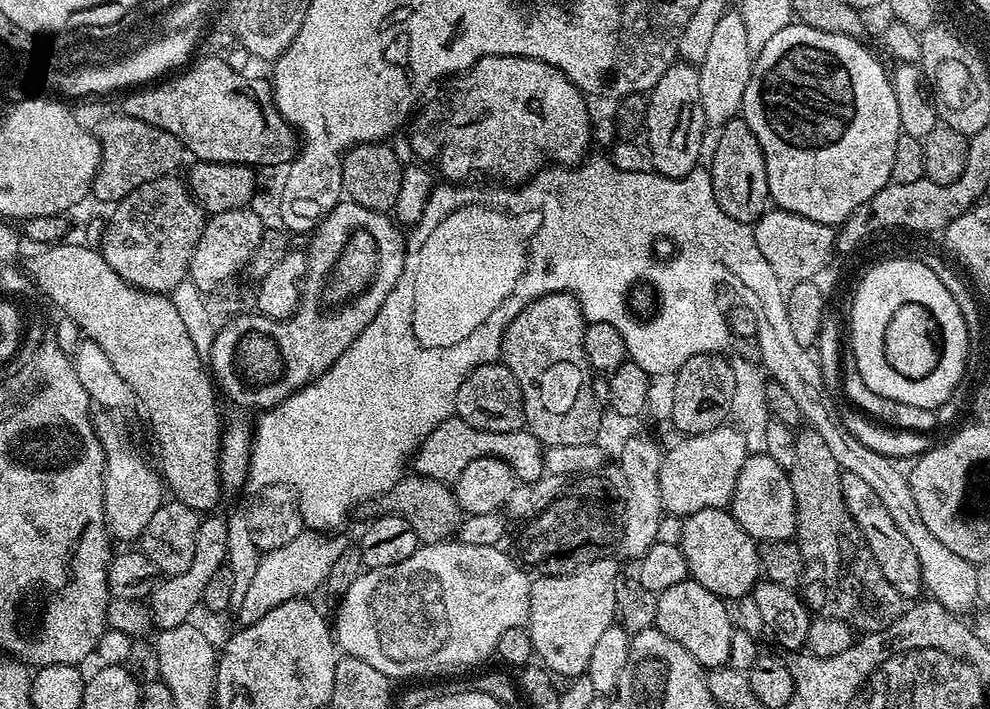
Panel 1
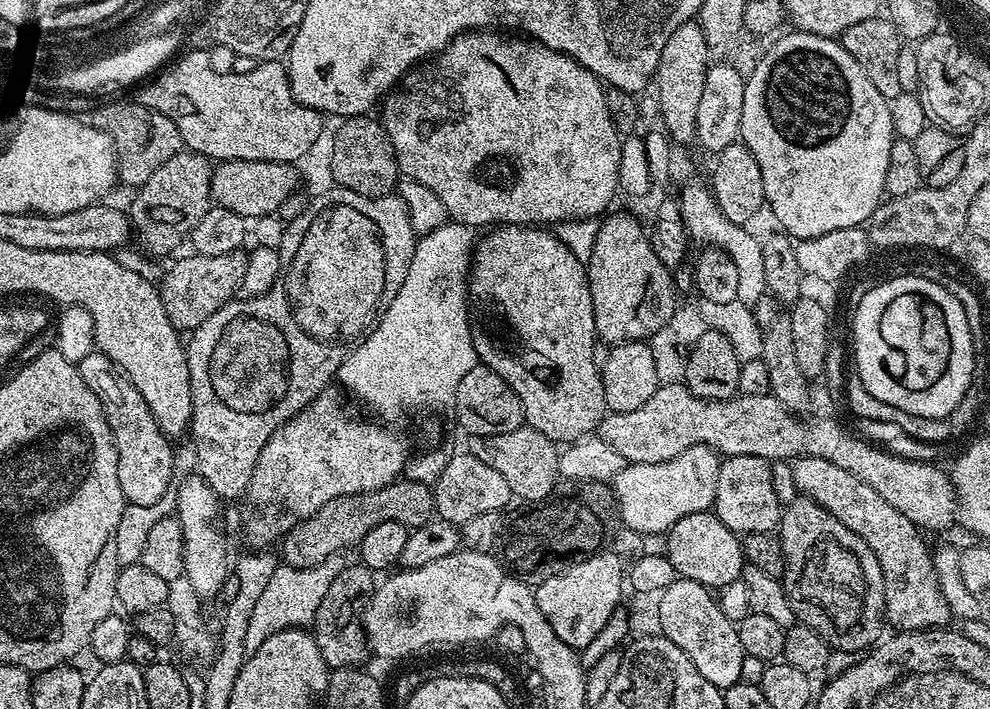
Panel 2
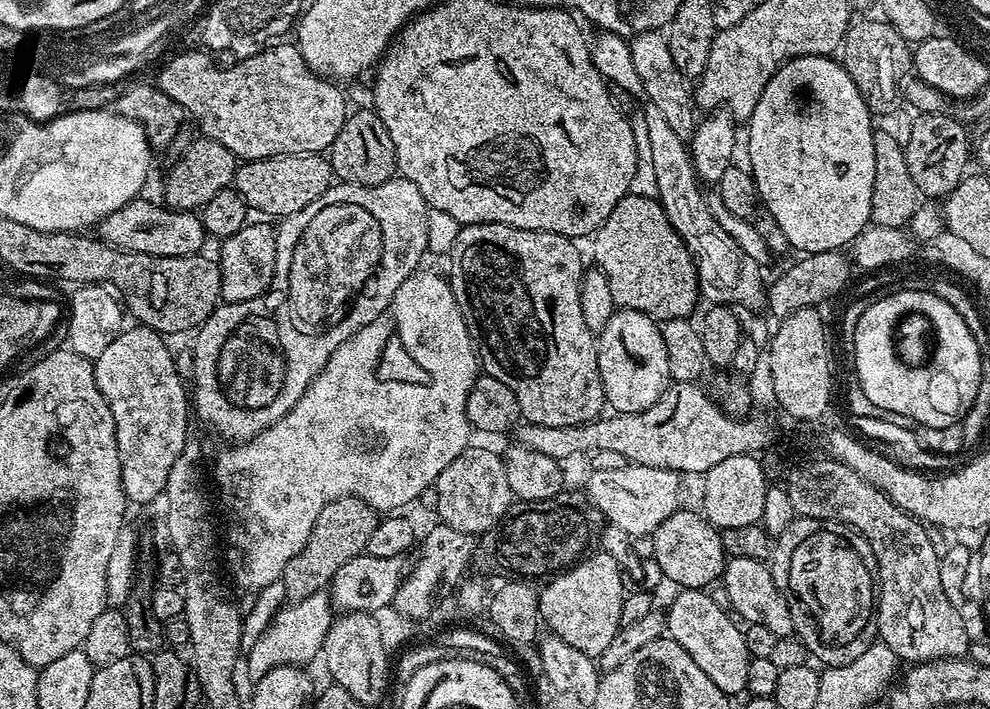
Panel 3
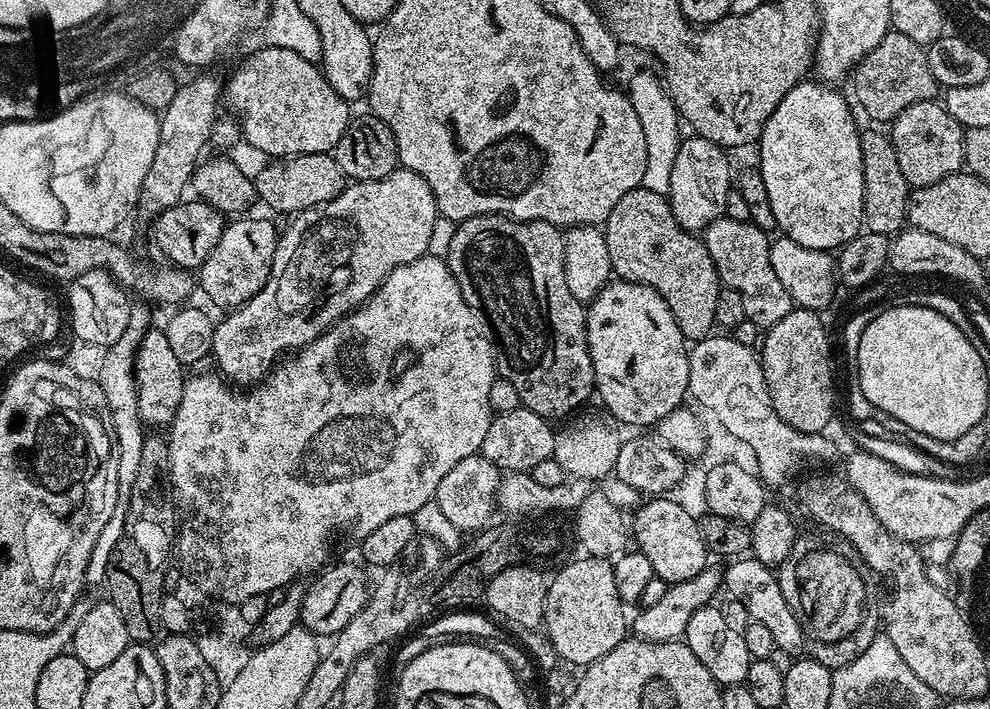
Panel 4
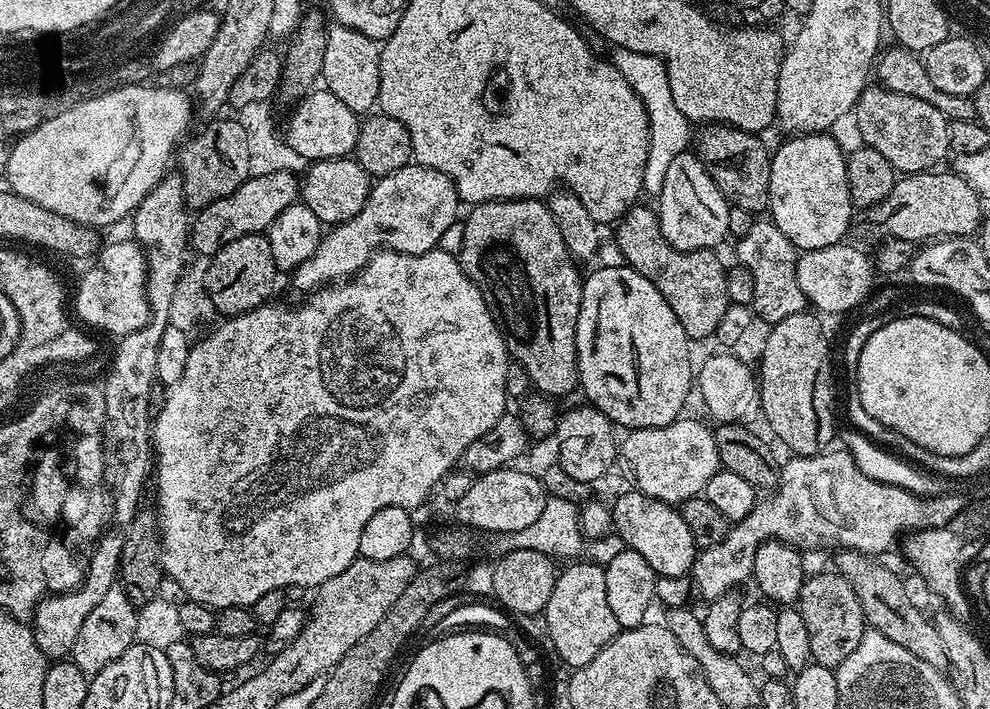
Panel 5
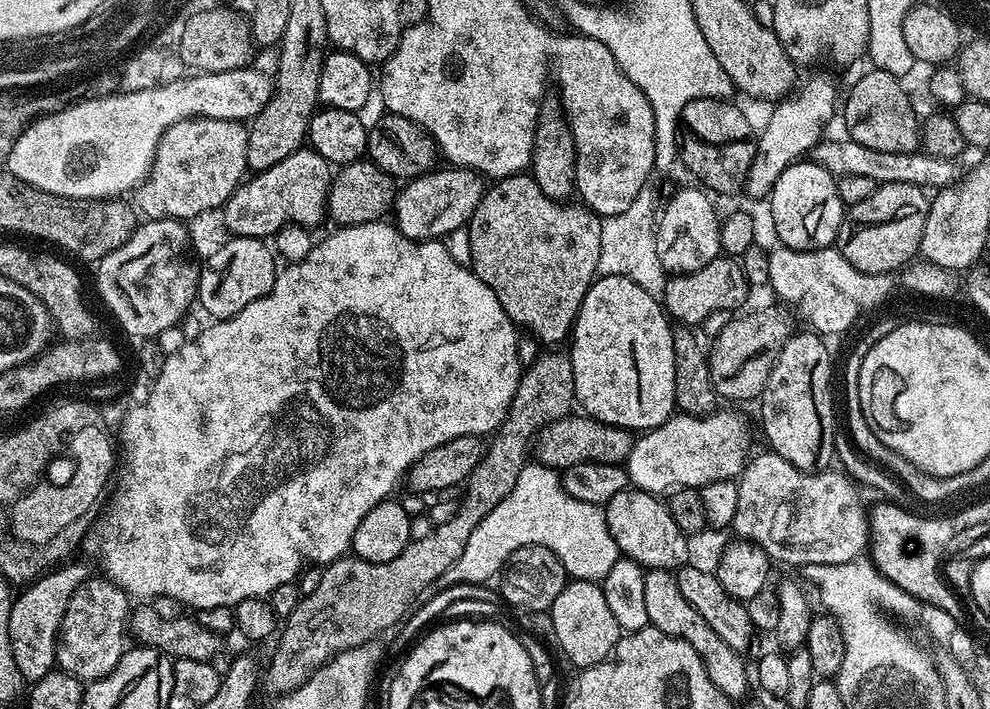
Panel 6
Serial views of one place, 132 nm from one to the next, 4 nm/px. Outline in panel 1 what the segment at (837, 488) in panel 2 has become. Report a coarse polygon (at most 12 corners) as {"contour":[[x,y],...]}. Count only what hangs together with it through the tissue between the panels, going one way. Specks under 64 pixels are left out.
{"contour":[[844,472],[846,510],[886,582],[905,601],[925,591],[922,566],[878,494]]}

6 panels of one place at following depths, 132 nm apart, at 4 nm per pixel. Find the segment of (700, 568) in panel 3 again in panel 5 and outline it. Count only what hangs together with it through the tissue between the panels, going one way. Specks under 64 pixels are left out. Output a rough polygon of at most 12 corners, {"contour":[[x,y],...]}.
{"contour":[[625,490],[612,527],[657,576],[687,577],[698,551],[679,507]]}

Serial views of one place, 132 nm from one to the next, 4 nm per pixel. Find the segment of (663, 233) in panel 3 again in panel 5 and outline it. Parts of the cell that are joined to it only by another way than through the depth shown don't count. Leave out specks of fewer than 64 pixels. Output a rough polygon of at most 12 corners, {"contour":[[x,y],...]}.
{"contour":[[633,205],[614,230],[625,263],[662,294],[691,341],[729,306],[713,249],[682,252]]}

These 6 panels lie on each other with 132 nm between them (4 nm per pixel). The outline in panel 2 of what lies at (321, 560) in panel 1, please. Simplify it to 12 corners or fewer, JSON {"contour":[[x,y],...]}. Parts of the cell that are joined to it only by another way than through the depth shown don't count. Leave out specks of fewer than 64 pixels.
{"contour":[[343,555],[318,566],[281,563],[246,627],[245,647],[270,634],[307,629]]}

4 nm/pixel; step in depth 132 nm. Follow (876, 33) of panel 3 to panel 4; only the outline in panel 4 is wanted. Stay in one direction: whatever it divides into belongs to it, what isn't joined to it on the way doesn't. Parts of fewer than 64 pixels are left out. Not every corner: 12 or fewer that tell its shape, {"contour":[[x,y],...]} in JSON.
{"contour":[[895,30],[854,69],[872,122],[936,100],[925,45]]}

